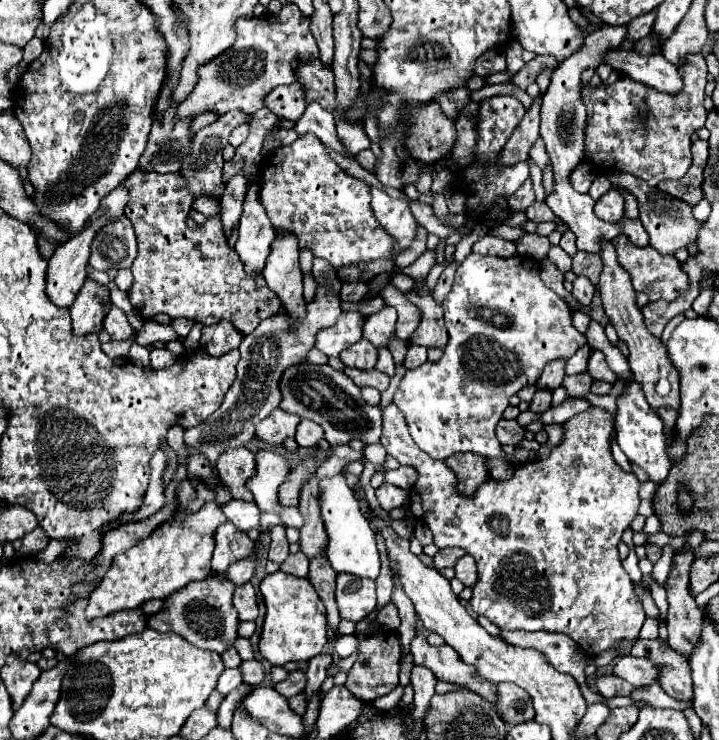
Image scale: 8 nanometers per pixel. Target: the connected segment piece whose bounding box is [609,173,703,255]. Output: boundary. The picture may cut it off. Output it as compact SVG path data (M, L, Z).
M611 173L609 175L611 183L617 187L623 187L627 191L631 191L637 201L639 201L639 219L645 227L645 231L649 233L649 245L653 249L657 249L661 255L675 255L675 251L685 249L687 245L697 241L697 233L701 229L701 221L693 217L693 207L689 203L683 203L681 199L671 197L669 193L663 193L657 187L649 187L645 181L629 175L629 173Z

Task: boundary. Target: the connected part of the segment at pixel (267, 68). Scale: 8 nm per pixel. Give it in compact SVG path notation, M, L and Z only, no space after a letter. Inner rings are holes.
M293 3L283 5L277 15L267 13L263 17L239 19L235 23L235 33L237 41L233 47L199 65L199 81L195 83L189 97L177 105L177 119L193 119L207 111L223 115L235 109L243 111L245 115L253 115L265 107L267 93L279 85L293 83L293 67L319 57L315 37L309 29L309 17L303 17Z

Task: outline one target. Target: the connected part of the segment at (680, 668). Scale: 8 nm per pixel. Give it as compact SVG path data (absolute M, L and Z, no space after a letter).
M661 637L657 639L637 639L633 649L633 657L643 657L655 663L657 667L657 683L665 689L667 695L689 701L693 699L693 681L689 679L689 663L683 653L675 651Z

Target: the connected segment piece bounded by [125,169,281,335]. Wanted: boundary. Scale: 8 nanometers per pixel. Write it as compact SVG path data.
M133 171L129 179L129 205L125 207L125 217L133 223L137 241L139 241L139 255L131 265L135 283L129 291L131 305L139 311L143 319L149 319L157 313L167 313L169 317L185 317L193 321L201 321L203 325L215 325L221 319L229 321L241 335L249 335L261 321L275 317L281 311L281 303L277 303L277 297L269 291L265 279L249 279L245 271L241 271L241 261L237 259L237 253L225 243L225 235L221 231L221 223L217 223L217 217L209 217L203 225L195 229L187 229L187 209L193 205L193 195L189 195L185 181L177 173L161 175L161 173L147 173L147 171Z

